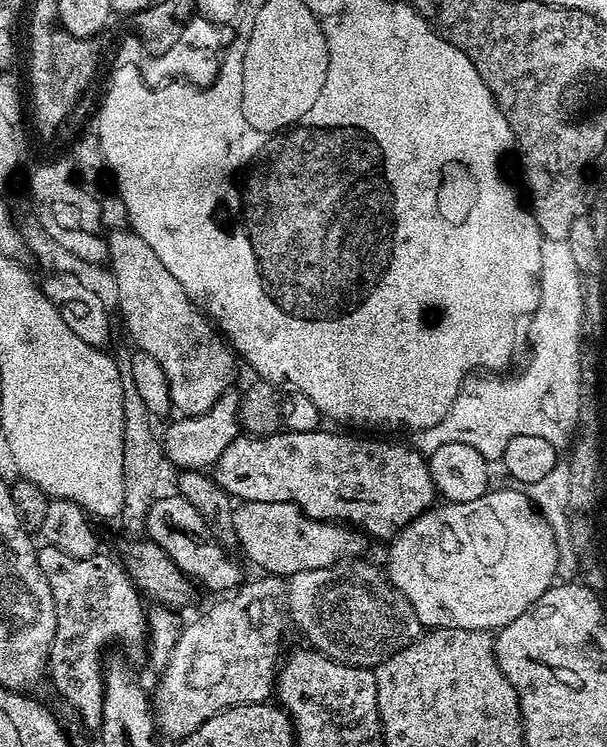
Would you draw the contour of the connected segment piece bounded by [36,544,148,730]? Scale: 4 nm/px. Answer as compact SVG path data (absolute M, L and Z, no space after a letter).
M49 544L37 547L36 557L50 586L56 615L54 642L50 646L46 669L47 679L52 679L61 698L80 715L86 727L99 729L104 705L104 647L116 643L143 649L146 644L148 617L146 607L140 602L141 593L119 559L111 560L103 554L74 558Z

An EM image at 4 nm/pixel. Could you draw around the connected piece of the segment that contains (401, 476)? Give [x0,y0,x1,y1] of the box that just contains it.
[210,430,438,542]

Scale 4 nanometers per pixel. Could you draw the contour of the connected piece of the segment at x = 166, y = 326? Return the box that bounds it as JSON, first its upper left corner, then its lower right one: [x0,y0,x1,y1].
[107,228,238,416]

